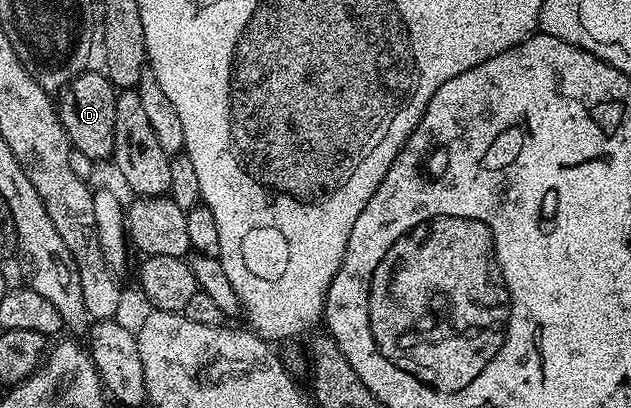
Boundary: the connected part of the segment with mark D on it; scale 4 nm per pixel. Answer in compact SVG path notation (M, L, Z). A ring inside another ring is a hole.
M85 69L59 92L58 110L60 124L66 129L68 141L73 148L82 150L92 160L112 159L114 149L114 109L117 88L112 86L103 70Z

